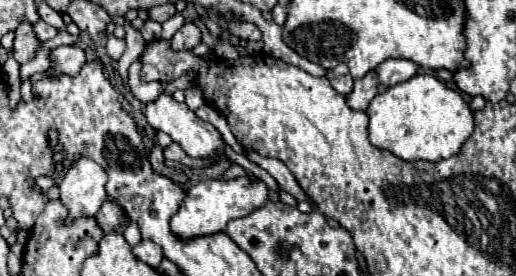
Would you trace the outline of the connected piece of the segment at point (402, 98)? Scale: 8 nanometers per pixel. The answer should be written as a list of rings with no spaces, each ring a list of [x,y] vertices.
[[[414,75],[404,83],[378,93],[366,109],[370,117],[368,139],[378,149],[388,149],[404,161],[442,161],[456,155],[472,135],[472,109],[460,91],[446,87],[434,75]]]

